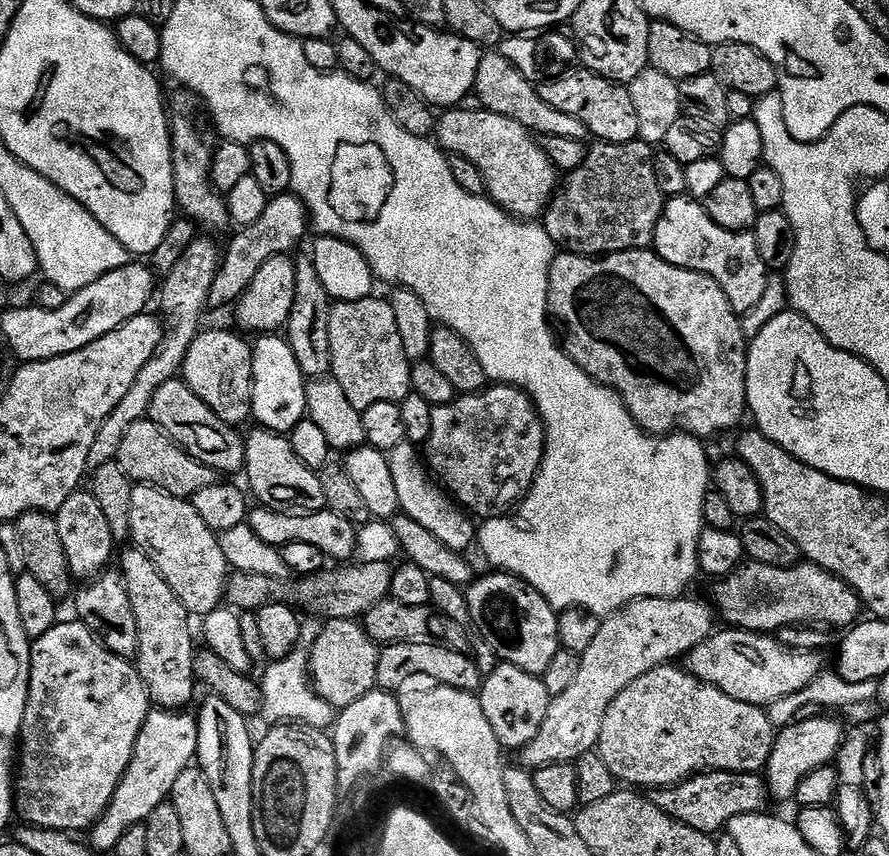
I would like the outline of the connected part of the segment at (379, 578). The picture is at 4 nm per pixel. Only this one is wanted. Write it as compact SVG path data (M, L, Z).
M365 560L337 568L340 568L337 572L325 570L316 576L299 577L292 582L296 584L287 584L289 582L287 579L266 574L233 571L228 578L226 600L233 609L241 613L256 613L262 606L271 604L291 604L304 614L309 612L312 616L324 616L323 618L328 620L359 621L374 606L378 606L378 602L389 599L390 582L394 571L389 561Z

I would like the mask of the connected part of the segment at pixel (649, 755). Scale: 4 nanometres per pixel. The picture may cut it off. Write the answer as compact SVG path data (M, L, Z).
M664 664L660 668L650 670L650 674L642 674L642 678L638 678L638 682L630 682L630 686L626 686L626 690L622 690L622 694L618 694L618 698L614 698L614 702L610 702L610 706L606 710L606 718L602 718L602 734L598 745L602 762L606 762L610 774L614 774L614 778L621 785L631 786L636 790L655 790L673 788L675 784L680 784L684 780L689 780L691 776L698 776L705 772L763 773L768 767L768 759L772 753L777 734L777 729L773 728L767 711L759 704L738 702L738 698L730 698L730 694L722 694L722 690L718 690L713 684L702 682L683 667L680 667L681 669L676 667L680 666Z

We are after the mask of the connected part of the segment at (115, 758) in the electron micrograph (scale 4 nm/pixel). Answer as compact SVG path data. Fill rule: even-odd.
M57 622L42 638L33 640L28 701L20 727L18 771L14 776L15 815L35 828L87 833L114 798L149 711L148 691L135 663L114 655L85 624Z

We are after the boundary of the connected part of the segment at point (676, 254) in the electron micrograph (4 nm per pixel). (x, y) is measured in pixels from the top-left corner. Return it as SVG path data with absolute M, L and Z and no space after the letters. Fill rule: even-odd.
M687 195L671 197L658 218L652 242L656 255L666 262L714 278L738 314L754 310L762 294L766 294L770 270L758 255L758 242L754 242L752 233L722 230L722 226L706 214L701 201Z

